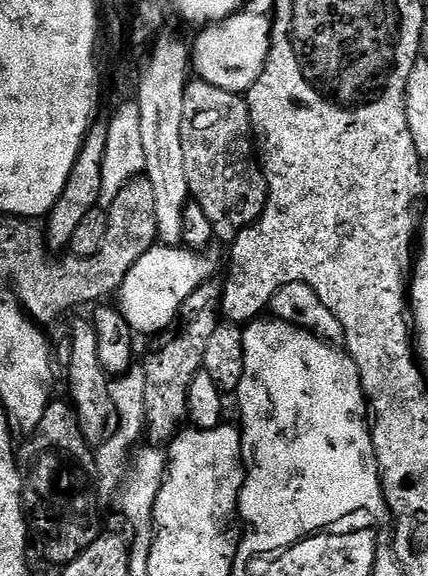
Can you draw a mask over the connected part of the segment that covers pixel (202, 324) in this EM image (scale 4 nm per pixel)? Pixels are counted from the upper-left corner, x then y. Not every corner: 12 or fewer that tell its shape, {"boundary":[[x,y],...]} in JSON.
{"boundary":[[221,286],[184,301],[182,332],[146,359],[146,429],[183,430],[220,322]]}

